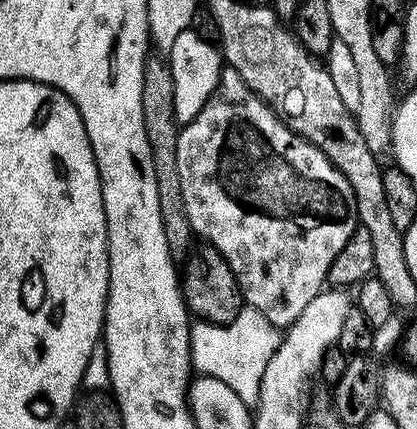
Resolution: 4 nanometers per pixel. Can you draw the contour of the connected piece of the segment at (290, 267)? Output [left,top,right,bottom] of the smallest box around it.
[178,68,360,315]

